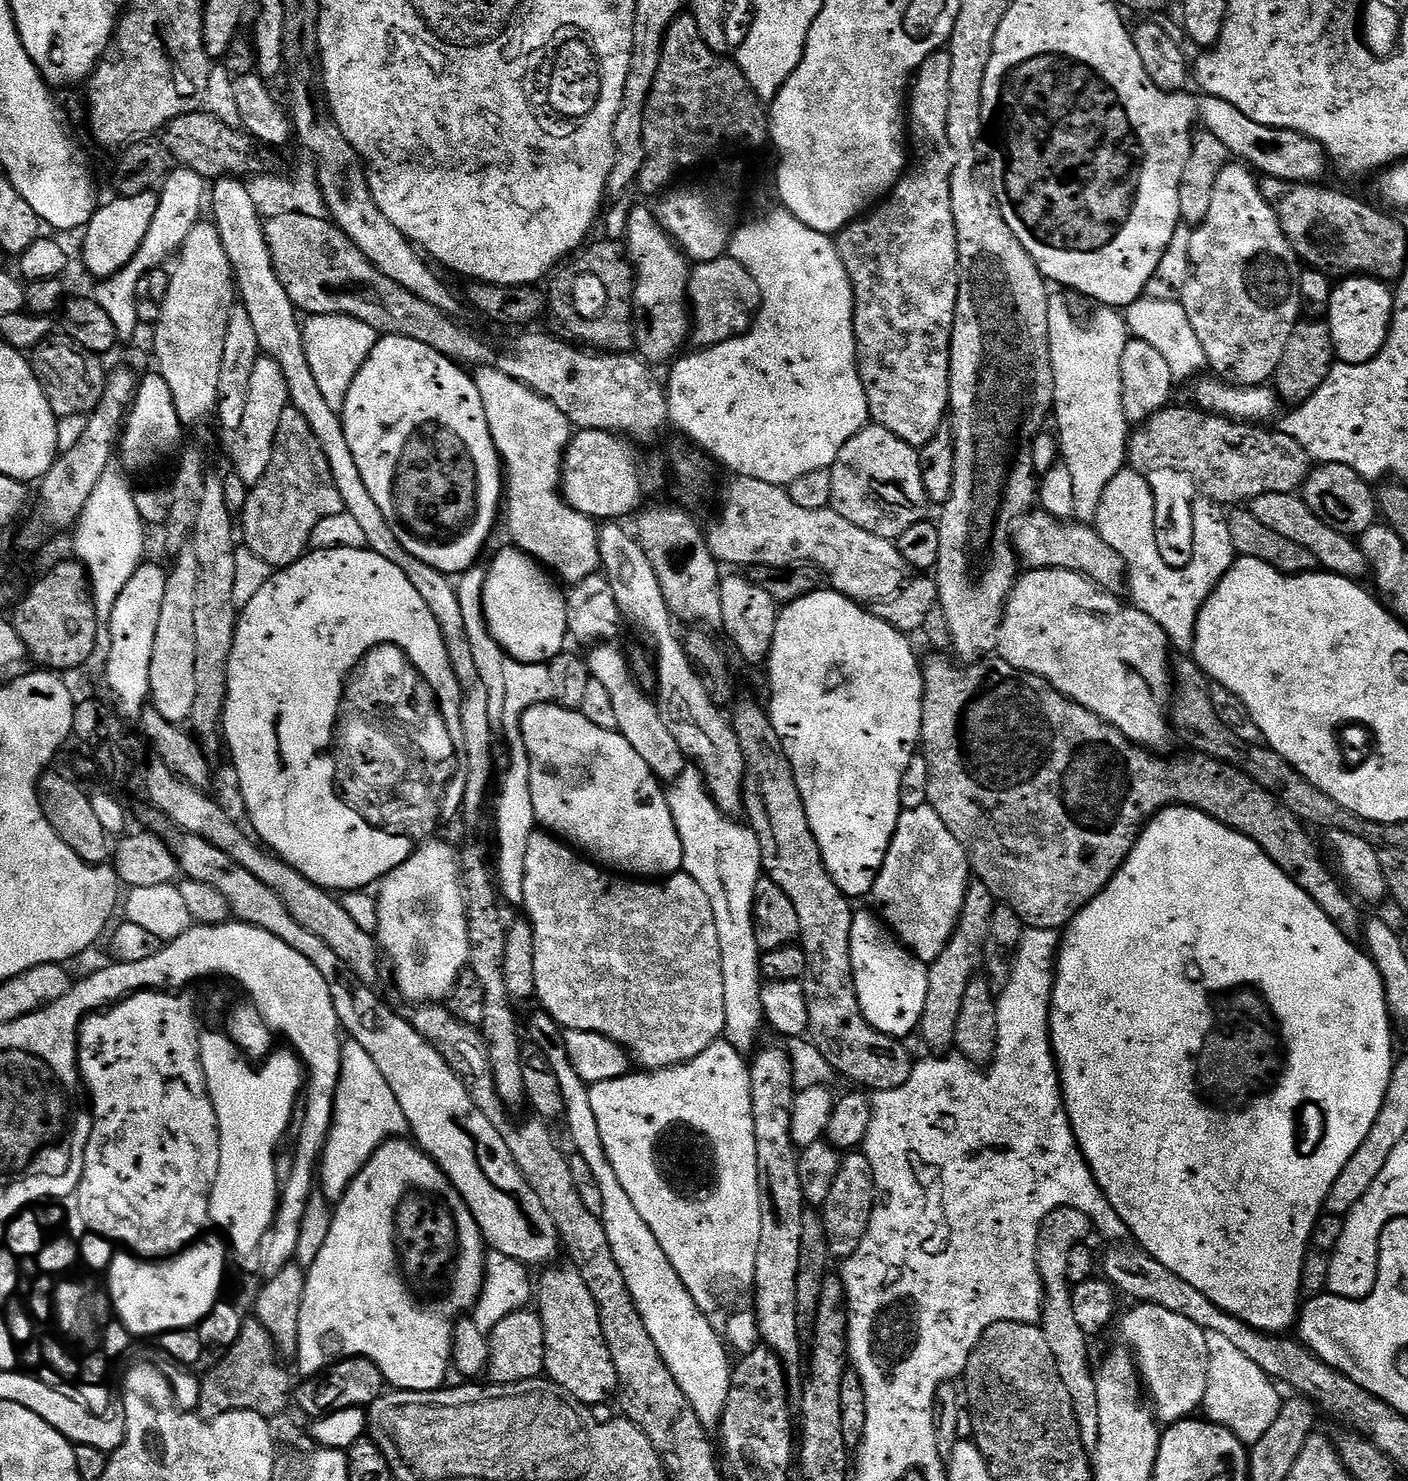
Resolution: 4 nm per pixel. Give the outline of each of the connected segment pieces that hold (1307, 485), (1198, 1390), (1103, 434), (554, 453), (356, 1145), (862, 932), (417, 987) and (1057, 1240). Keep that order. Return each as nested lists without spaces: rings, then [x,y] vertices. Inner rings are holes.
[[[1316,464],[1304,480],[1302,495],[1306,506],[1326,522],[1326,526],[1334,526],[1342,534],[1358,538],[1370,526],[1377,523],[1378,509],[1373,485],[1364,480],[1350,466],[1341,464]]]
[[[1137,1303],[1124,1317],[1119,1317],[1118,1326],[1119,1322],[1120,1336],[1134,1353],[1136,1371],[1146,1385],[1150,1404],[1152,1399],[1157,1421],[1169,1425],[1189,1419],[1195,1413],[1192,1411],[1203,1405],[1206,1394],[1206,1332],[1194,1326],[1190,1318],[1182,1318],[1182,1314],[1174,1314],[1174,1310],[1153,1304]]]
[[[1056,294],[1049,295],[1050,362],[1054,370],[1054,424],[1060,442],[1062,462],[1070,470],[1074,485],[1074,517],[1079,523],[1095,525],[1098,502],[1110,486],[1114,474],[1125,471],[1128,458],[1130,425],[1122,406],[1122,350],[1130,339],[1127,322],[1117,309],[1100,306],[1089,320],[1079,320],[1076,312]]]
[[[495,366],[477,367],[474,379],[478,386],[478,394],[482,394],[482,410],[486,410],[490,438],[502,461],[502,476],[506,481],[506,516],[508,512],[511,543],[555,573],[565,585],[571,586],[582,582],[582,578],[597,575],[601,571],[597,521],[574,510],[562,495],[565,453],[574,435],[572,423],[566,418],[566,414],[562,414],[562,410],[558,410],[558,406],[554,406],[554,402],[542,398],[542,394],[530,390],[522,382],[502,374]]]
[[[351,1038],[340,1045],[340,1081],[336,1105],[332,1111],[332,1128],[324,1143],[318,1165],[318,1188],[329,1202],[339,1202],[350,1182],[366,1166],[366,1162],[389,1138],[400,1138],[409,1131],[406,1114],[394,1098],[386,1078],[382,1078],[370,1053]]]
[[[855,911],[850,930],[852,980],[863,1016],[880,1033],[903,1040],[918,1029],[929,989],[928,965],[901,944],[873,911]]]
[[[437,838],[429,848],[424,848],[424,852],[412,856],[410,862],[404,863],[404,868],[394,870],[383,880],[379,881],[376,905],[378,906],[378,926],[375,930],[376,943],[380,946],[380,951],[392,963],[392,976],[396,979],[396,988],[400,991],[400,996],[404,1000],[409,1000],[409,1005],[419,1006],[429,1002],[440,1002],[452,995],[456,980],[468,968],[468,955],[470,954],[470,938],[468,937],[468,923],[466,922],[466,906],[462,902],[462,886],[460,885],[460,861],[457,849],[444,844],[444,840]]]
[[[1059,1208],[1045,1215],[1043,1222],[1040,1223],[1040,1233],[1036,1243],[1036,1265],[1040,1282],[1044,1287],[1044,1308],[1040,1312],[1038,1327],[1044,1332],[1046,1343],[1050,1345],[1050,1354],[1054,1354],[1062,1386],[1066,1386],[1066,1394],[1070,1394],[1070,1411],[1076,1420],[1082,1446],[1087,1450],[1095,1450],[1098,1446],[1098,1390],[1093,1369],[1091,1367],[1088,1369],[1090,1340],[1078,1327],[1070,1303],[1072,1285],[1066,1278],[1066,1265],[1070,1262],[1070,1250],[1085,1243],[1089,1239],[1088,1232],[1092,1231],[1092,1220],[1086,1218],[1082,1210]]]

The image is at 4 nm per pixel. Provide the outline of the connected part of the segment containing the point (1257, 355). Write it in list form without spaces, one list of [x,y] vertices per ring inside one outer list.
[[[1229,162],[1218,174],[1218,182],[1214,182],[1214,195],[1210,202],[1210,210],[1206,213],[1203,222],[1192,228],[1189,262],[1192,264],[1191,276],[1189,281],[1186,282],[1185,289],[1182,290],[1179,302],[1185,308],[1190,324],[1194,326],[1194,331],[1198,334],[1199,341],[1202,342],[1207,367],[1211,370],[1213,368],[1216,371],[1213,373],[1219,379],[1234,384],[1237,388],[1258,388],[1267,385],[1275,377],[1278,362],[1282,362],[1282,350],[1286,350],[1286,342],[1290,342],[1290,334],[1295,330],[1302,316],[1298,286],[1296,285],[1296,279],[1300,277],[1302,271],[1302,261],[1297,258],[1296,252],[1290,246],[1290,242],[1278,222],[1276,212],[1272,209],[1271,202],[1262,194],[1260,180],[1243,163]]]

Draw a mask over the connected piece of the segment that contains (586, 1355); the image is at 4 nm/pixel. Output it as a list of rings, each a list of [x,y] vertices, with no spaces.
[[[571,1263],[548,1266],[538,1276],[538,1311],[544,1331],[544,1370],[547,1379],[586,1405],[608,1404],[617,1395],[614,1362],[602,1334],[598,1306],[590,1298],[582,1274]]]

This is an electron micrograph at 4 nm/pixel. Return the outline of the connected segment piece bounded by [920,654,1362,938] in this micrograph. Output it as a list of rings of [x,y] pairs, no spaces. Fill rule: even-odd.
[[[932,654],[928,661],[926,659],[923,661],[924,709],[922,710],[920,744],[922,745],[922,755],[926,758],[926,766],[930,770],[927,804],[935,810],[938,818],[942,818],[942,822],[946,822],[946,830],[950,830],[950,834],[954,834],[954,838],[958,838],[962,850],[966,850],[968,867],[974,873],[975,879],[982,881],[986,890],[990,890],[992,897],[1003,907],[1014,910],[1014,914],[1018,914],[1021,924],[1042,930],[1067,928],[1068,923],[1111,882],[1114,874],[1118,874],[1118,870],[1126,862],[1126,858],[1132,852],[1132,847],[1136,845],[1136,839],[1148,825],[1148,821],[1164,808],[1183,806],[1205,812],[1219,824],[1224,824],[1227,828],[1234,829],[1235,832],[1249,836],[1316,903],[1318,910],[1322,910],[1322,914],[1326,914],[1326,918],[1330,918],[1330,922],[1334,922],[1334,926],[1338,926],[1340,933],[1349,938],[1361,935],[1362,919],[1360,920],[1360,912],[1356,909],[1357,901],[1346,891],[1345,885],[1338,879],[1337,873],[1324,865],[1319,850],[1312,845],[1312,840],[1308,837],[1309,829],[1290,809],[1278,803],[1269,792],[1262,790],[1262,786],[1258,786],[1258,782],[1251,780],[1246,773],[1234,767],[1233,764],[1225,764],[1224,761],[1217,760],[1211,754],[1180,756],[1177,760],[1155,760],[1152,757],[1155,755],[1151,751],[1130,743],[1116,727],[1108,724],[1102,718],[1098,718],[1098,714],[1086,710],[1078,702],[1063,696],[1057,688],[1051,688],[1041,676],[1031,676],[1029,672],[1019,672],[1002,659],[993,660],[993,664],[976,662],[971,666],[961,666],[959,663],[951,664],[944,654]]]

